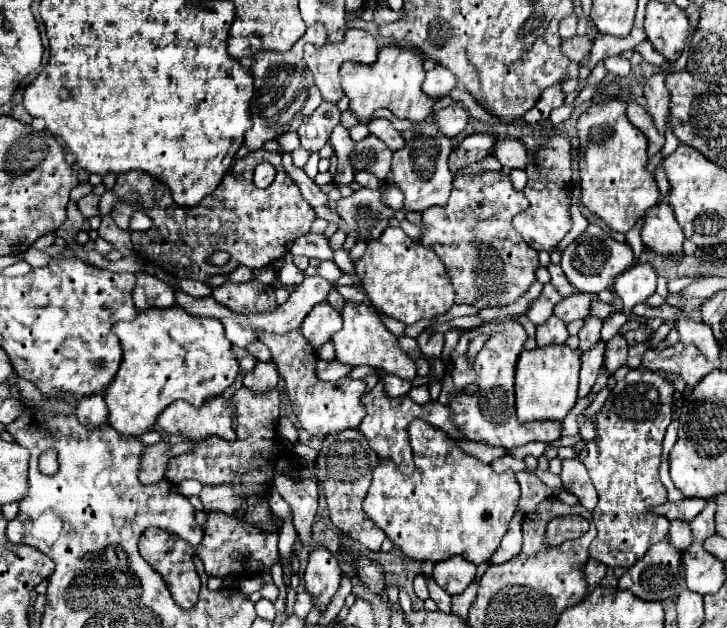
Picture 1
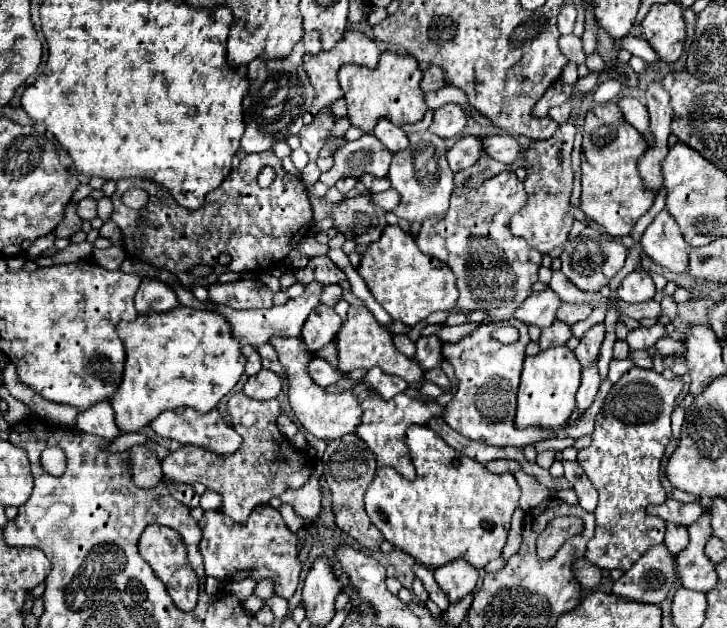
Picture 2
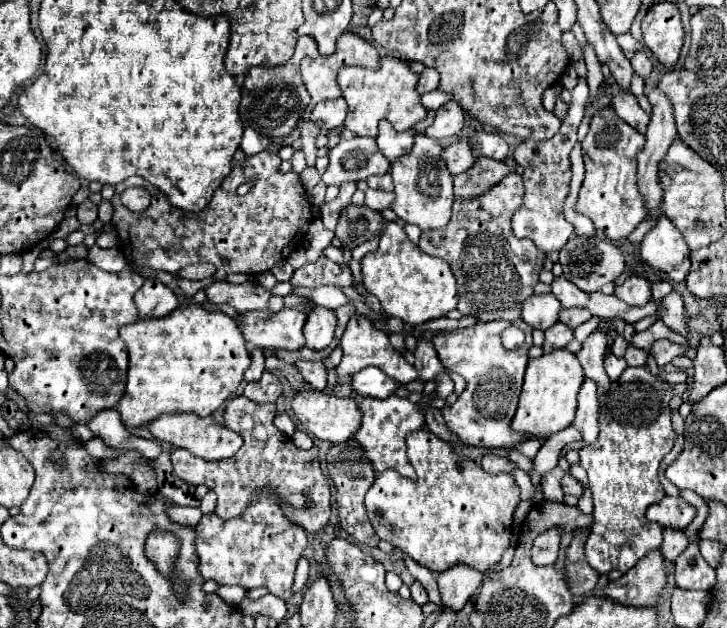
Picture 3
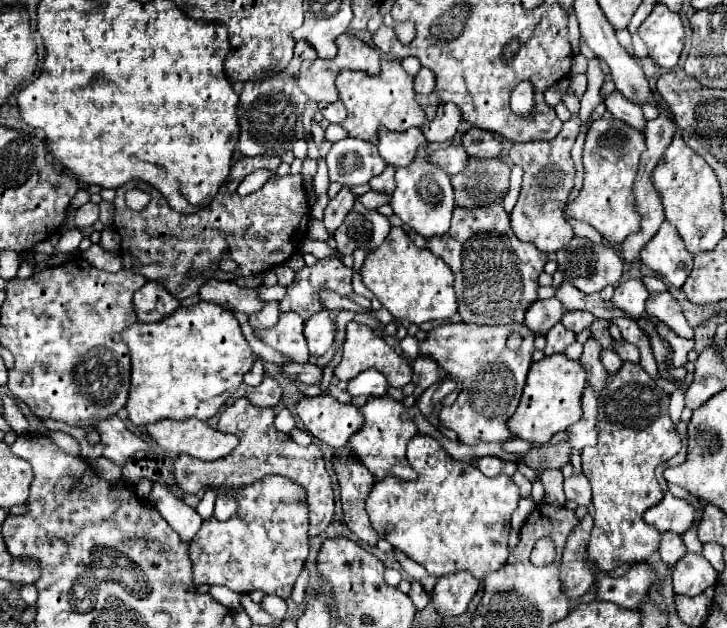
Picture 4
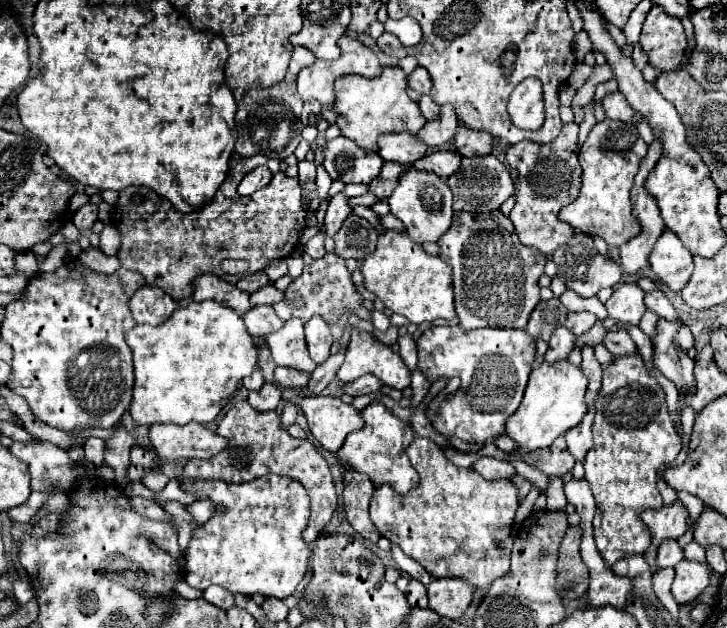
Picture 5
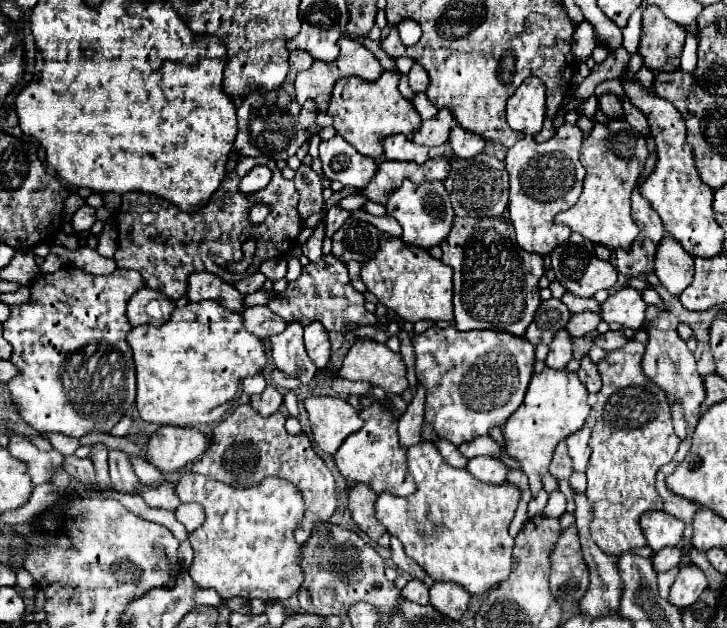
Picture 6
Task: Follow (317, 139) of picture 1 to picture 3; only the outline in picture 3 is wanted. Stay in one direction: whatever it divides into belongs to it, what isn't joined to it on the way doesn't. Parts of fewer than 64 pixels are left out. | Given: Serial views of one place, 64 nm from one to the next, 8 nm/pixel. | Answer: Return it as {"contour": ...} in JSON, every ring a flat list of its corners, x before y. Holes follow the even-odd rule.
{"contour":[[302,122,300,130,302,130,300,132,300,140,302,140,302,150,306,154,306,162,308,162,308,166,314,166,316,152,318,152,316,138,318,138,318,134,320,134,322,128,318,124,314,124,314,122]]}

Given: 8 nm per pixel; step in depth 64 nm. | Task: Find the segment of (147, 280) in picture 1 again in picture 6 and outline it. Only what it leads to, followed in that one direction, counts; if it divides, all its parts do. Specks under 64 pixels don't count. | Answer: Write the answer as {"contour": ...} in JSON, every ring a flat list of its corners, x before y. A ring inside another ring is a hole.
{"contour":[[140,288,128,302,128,320,132,326,160,326,170,320,174,308,174,302,168,300,168,296,164,296,162,292,156,292,152,288]]}

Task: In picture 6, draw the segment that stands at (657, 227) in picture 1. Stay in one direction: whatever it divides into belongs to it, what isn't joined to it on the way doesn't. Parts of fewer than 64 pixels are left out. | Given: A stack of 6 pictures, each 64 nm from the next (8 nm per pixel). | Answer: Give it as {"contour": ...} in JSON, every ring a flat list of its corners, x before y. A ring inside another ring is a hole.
{"contour":[[664,236,654,256,654,274,668,292,682,294,682,290,692,282,694,258,684,252,672,236]]}

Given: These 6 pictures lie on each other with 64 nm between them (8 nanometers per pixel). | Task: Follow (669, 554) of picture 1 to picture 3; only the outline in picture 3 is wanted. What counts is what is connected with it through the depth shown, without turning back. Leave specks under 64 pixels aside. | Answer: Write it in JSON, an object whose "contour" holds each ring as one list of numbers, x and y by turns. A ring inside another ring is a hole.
{"contour":[[650,550,622,578,608,584,608,598,628,606,656,606,662,590,668,584,668,572,662,552]]}

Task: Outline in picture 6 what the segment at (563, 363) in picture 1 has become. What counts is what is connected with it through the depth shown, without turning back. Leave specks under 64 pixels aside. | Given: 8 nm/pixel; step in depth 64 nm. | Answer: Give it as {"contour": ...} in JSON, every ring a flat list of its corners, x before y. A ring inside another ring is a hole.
{"contour":[[544,368,542,372,532,376,524,402,504,424,502,434,506,438,506,452,522,464,524,474,530,478,532,496,536,496,542,490,540,476,548,472,548,464,556,444,584,426,590,414,586,398,588,390,576,372,570,372,568,368]]}

